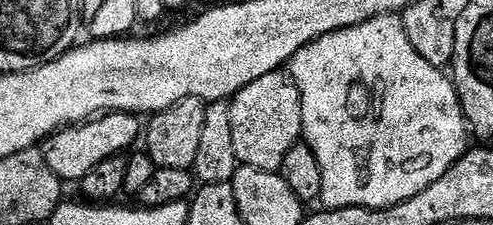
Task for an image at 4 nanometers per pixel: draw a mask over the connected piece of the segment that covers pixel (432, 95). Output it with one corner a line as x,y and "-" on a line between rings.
402,16
374,17
360,25
327,33
321,39
301,47
301,51
297,51
297,55
291,57
289,72
301,95
302,140
311,148
313,155
317,155
317,163
321,163
321,201
326,208
384,209
393,207
405,199
413,199
413,195
421,195
425,187
437,183
437,179
441,179
441,175
445,175
445,171
449,171
449,167
453,167
453,163
457,163
457,159
461,159
469,148
469,126
459,102
454,80
444,70
433,67
433,63
425,63
425,59
421,59
421,55
413,51
413,43
409,43
409,35
405,35

